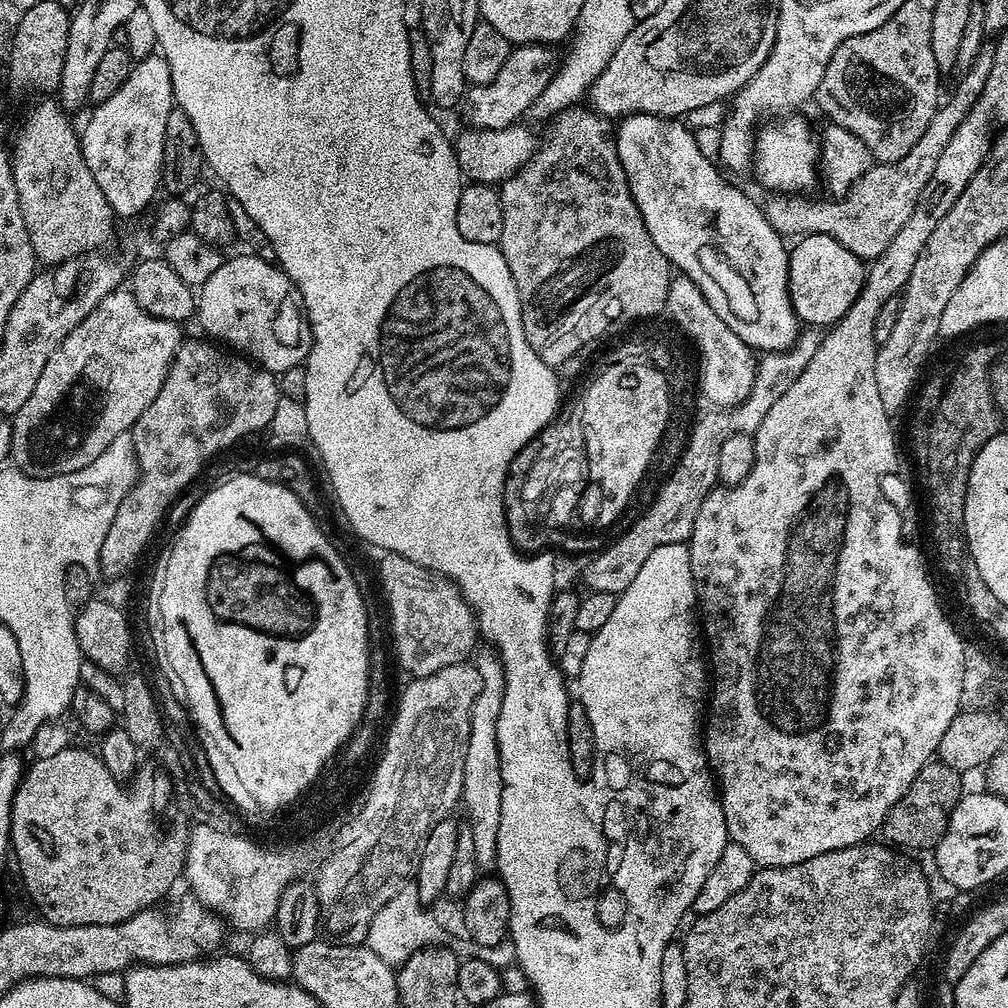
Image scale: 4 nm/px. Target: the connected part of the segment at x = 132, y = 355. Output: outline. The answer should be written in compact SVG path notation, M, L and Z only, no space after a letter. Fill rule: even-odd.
M117 290L111 292L106 298L102 298L102 302L98 302L98 306L77 328L74 329L69 336L58 346L58 350L54 350L54 354L50 354L50 362L46 362L46 367L42 370L38 382L34 385L34 394L30 394L30 398L26 398L26 406L22 406L22 410L18 410L11 417L12 424L12 450L10 460L19 471L25 476L33 476L34 478L50 478L51 476L61 476L62 474L70 474L82 470L82 466L90 466L90 462L94 462L94 458L98 458L98 454L102 454L102 450L106 450L106 446L110 446L110 442L114 442L114 438L118 438L118 434L128 432L136 425L138 418L142 414L142 410L146 410L146 406L150 406L150 402L154 402L154 398L158 398L158 390L164 381L164 375L168 372L169 366L172 365L172 359L177 350L180 349L182 343L181 325L163 320L162 318L154 318L146 310L142 310L142 306L138 306L138 302L132 296L131 291ZM80 380L84 380L84 384L88 389L84 392L84 416L78 409L68 409L64 405L64 399L72 396L79 386Z

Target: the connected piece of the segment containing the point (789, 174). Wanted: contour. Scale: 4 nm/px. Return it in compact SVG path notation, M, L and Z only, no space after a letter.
M788 114L781 120L781 124L765 123L755 133L754 173L773 193L804 194L818 184L818 144L800 114Z

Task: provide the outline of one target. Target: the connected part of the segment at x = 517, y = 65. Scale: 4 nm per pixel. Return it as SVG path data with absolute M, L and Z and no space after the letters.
M521 44L513 47L502 70L498 70L498 78L494 78L494 82L473 84L465 91L462 97L463 123L470 128L486 130L502 130L517 123L521 119L520 115L531 109L532 103L552 80L554 65L558 60L558 56L552 51L546 44Z

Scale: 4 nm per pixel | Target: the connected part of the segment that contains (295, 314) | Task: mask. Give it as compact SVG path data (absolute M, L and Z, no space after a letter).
M251 254L243 255L236 256L233 260L225 259L198 290L198 320L200 316L201 326L209 332L207 335L213 341L243 354L270 373L279 374L301 367L312 349L312 328L308 325L308 313L304 310L299 290L273 261Z

